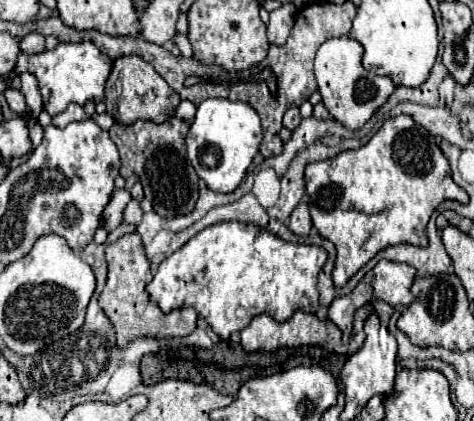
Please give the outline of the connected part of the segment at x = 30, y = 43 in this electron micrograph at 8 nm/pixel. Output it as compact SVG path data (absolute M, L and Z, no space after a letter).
M29 33L19 41L19 49L21 49L21 53L29 53L29 55L41 53L41 51L45 51L45 37Z

